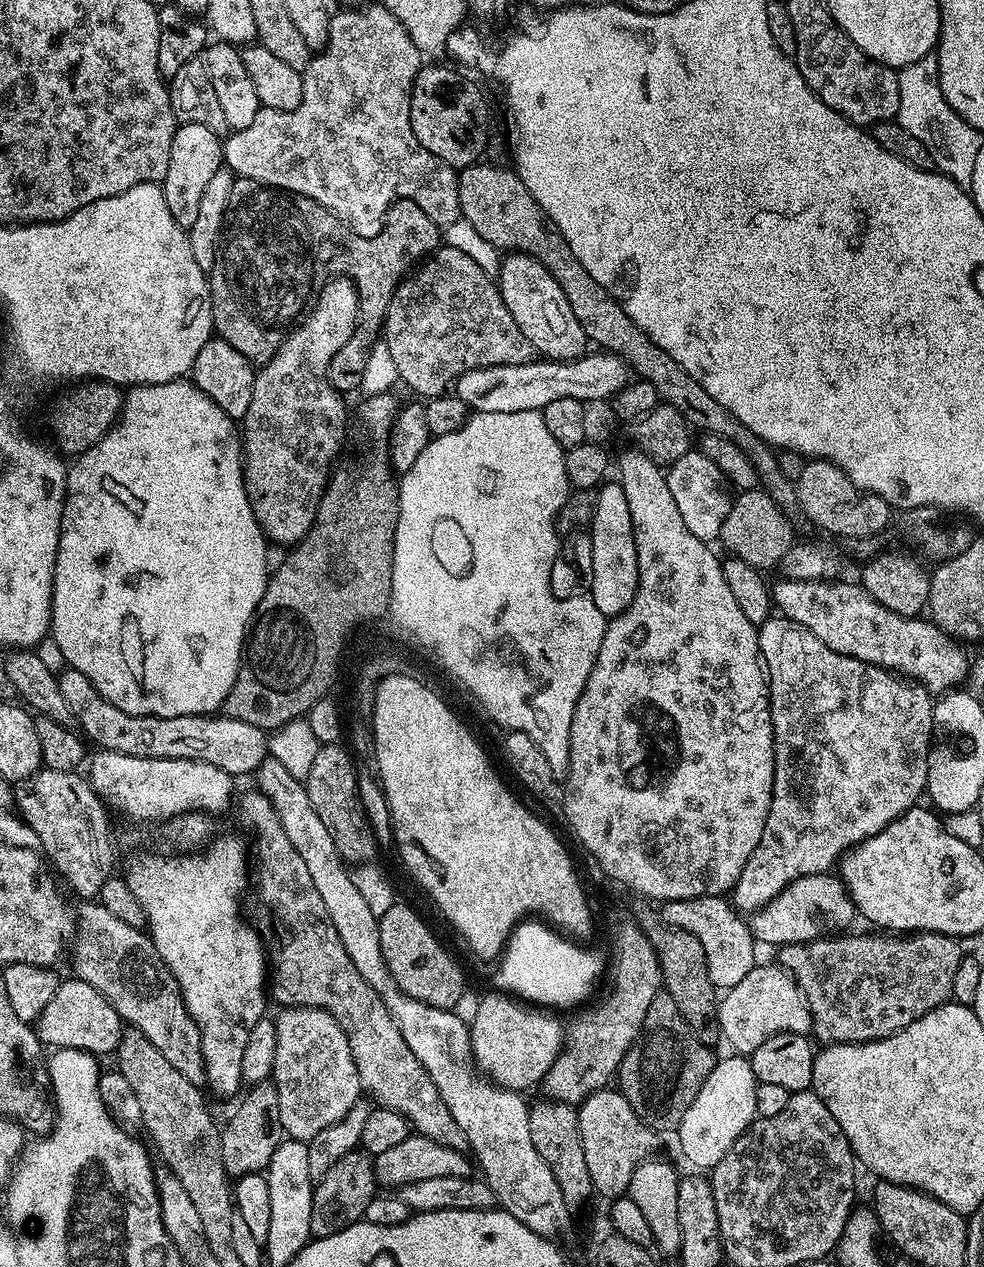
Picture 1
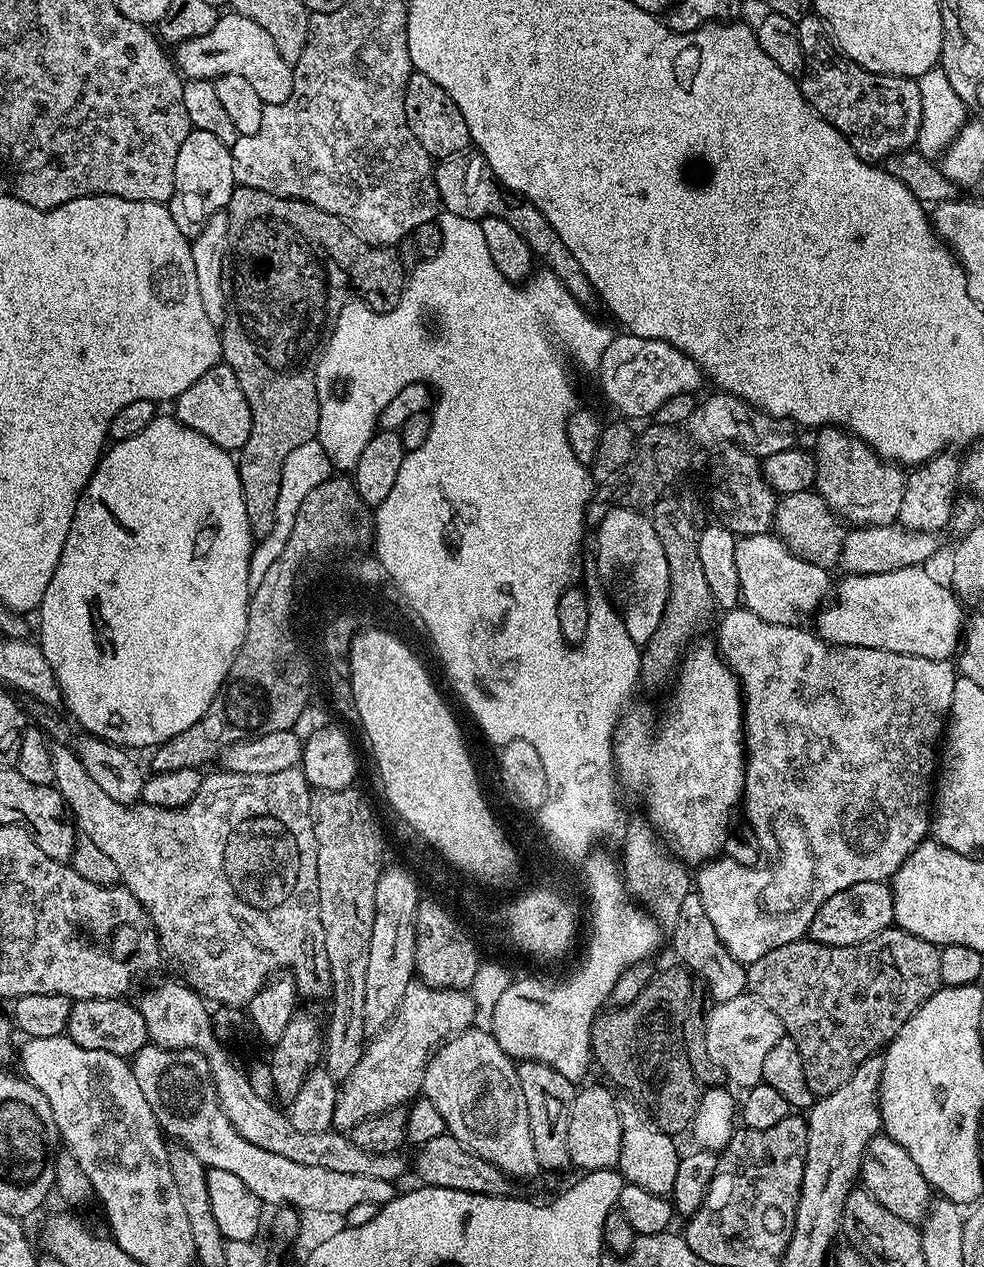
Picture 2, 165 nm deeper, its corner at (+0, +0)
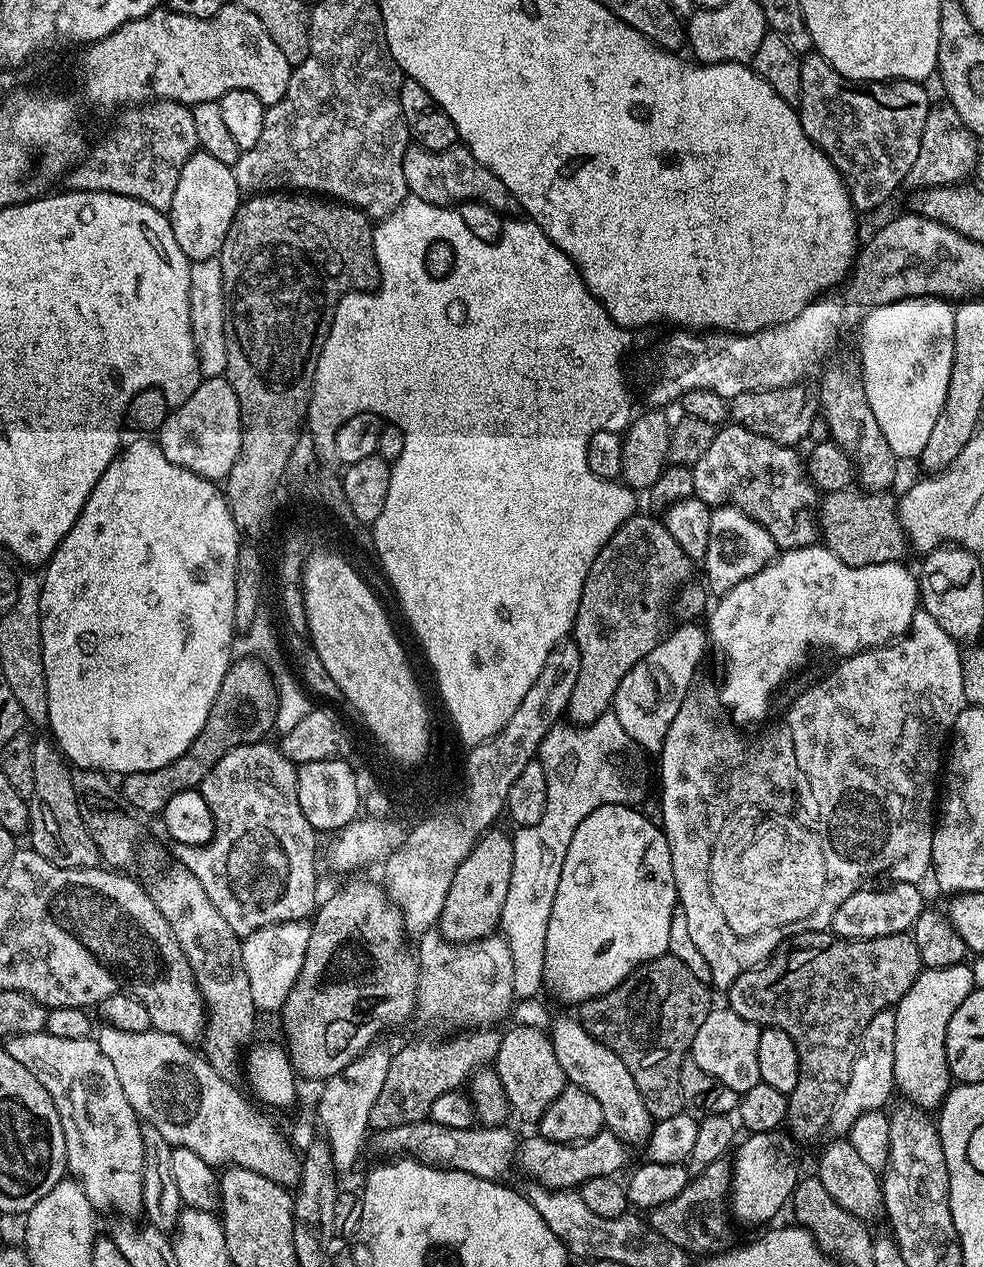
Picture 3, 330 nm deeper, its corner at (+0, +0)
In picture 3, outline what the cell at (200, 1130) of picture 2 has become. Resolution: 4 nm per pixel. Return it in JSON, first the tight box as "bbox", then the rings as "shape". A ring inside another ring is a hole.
{"bbox":[98,1026,301,1187],"shape":[[[104,1026],[98,1032],[100,1049],[114,1065],[118,1073],[118,1082],[122,1082],[122,1090],[130,1106],[134,1106],[136,1115],[147,1127],[161,1134],[166,1142],[175,1148],[191,1150],[204,1162],[215,1168],[228,1165],[244,1167],[258,1172],[281,1186],[295,1187],[300,1180],[301,1161],[293,1147],[278,1136],[275,1128],[267,1124],[250,1105],[244,1101],[240,1088],[226,1082],[215,1072],[208,1057],[196,1052],[191,1043],[178,1039],[174,1034],[149,1030],[147,1032],[131,1032]]]}

